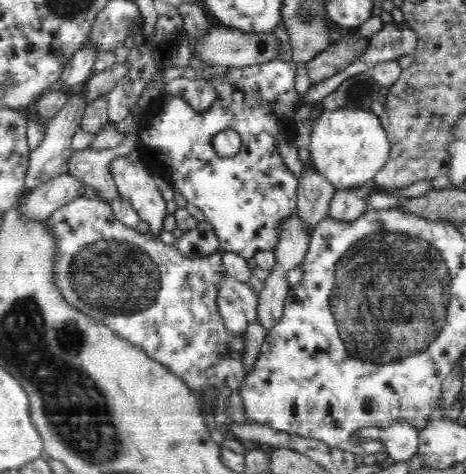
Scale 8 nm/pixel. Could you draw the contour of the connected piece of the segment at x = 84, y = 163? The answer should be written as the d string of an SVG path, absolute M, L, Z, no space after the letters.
M131 128L125 134L126 140L122 146L108 150L94 150L89 147L85 150L72 150L67 161L68 173L93 186L97 192L100 192L102 200L109 205L119 200L119 191L114 184L109 164L117 157L131 154L139 144L139 129Z

